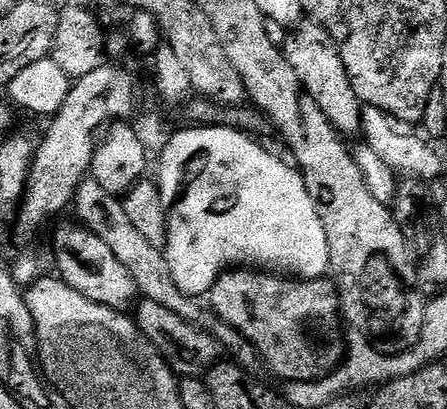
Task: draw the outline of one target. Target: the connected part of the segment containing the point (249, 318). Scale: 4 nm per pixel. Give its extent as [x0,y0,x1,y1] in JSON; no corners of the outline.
[210,271,345,382]

